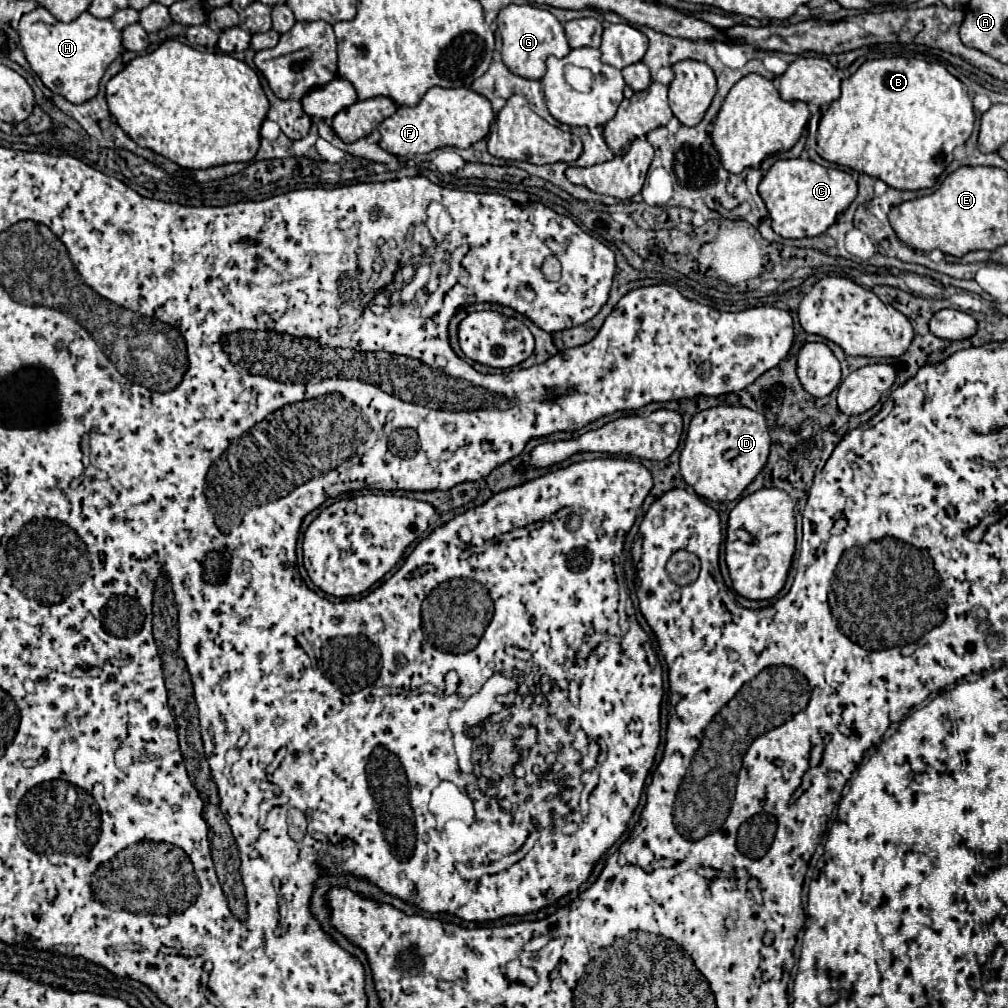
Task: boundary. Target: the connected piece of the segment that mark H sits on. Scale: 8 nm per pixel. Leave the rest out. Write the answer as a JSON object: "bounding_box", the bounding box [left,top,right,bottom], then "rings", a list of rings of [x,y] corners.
{"bounding_box":[17,8,123,104],"rings":[[[35,8],[21,18],[17,32],[23,54],[33,72],[51,92],[61,94],[73,104],[83,104],[97,94],[99,80],[107,66],[123,52],[121,32],[115,30],[111,20],[99,20],[89,12],[83,12],[73,22],[65,24],[55,22],[55,18],[45,8]]]}

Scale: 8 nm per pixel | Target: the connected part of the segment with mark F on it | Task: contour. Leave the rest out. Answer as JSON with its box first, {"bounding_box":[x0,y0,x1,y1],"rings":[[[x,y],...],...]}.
{"bounding_box":[377,88,493,156],"rings":[[[431,88],[417,106],[399,106],[397,112],[385,118],[377,132],[381,134],[379,146],[395,156],[415,156],[443,148],[469,148],[489,134],[493,122],[491,102],[469,88]]]}

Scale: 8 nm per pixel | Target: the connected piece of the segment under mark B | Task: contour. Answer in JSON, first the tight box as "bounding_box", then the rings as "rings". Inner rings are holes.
{"bounding_box":[817,57,975,190],"rings":[[[884,57],[863,62],[853,76],[841,82],[841,96],[831,102],[819,120],[817,148],[821,158],[849,166],[861,174],[871,174],[891,188],[921,190],[935,186],[939,174],[951,164],[953,150],[963,146],[971,136],[973,124],[975,110],[965,86],[939,62],[927,62],[915,57]]]}

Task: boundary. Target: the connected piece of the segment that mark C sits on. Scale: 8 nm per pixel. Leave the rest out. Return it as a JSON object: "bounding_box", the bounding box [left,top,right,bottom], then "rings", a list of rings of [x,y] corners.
{"bounding_box":[759,160,857,238],"rings":[[[777,160],[759,184],[773,230],[783,238],[809,238],[823,234],[857,196],[857,182],[849,172],[825,168],[811,160]]]}

